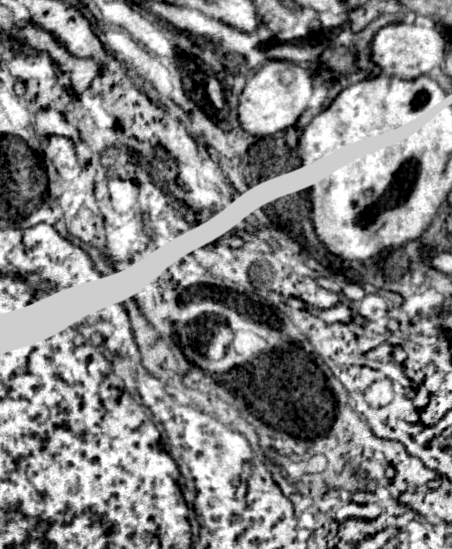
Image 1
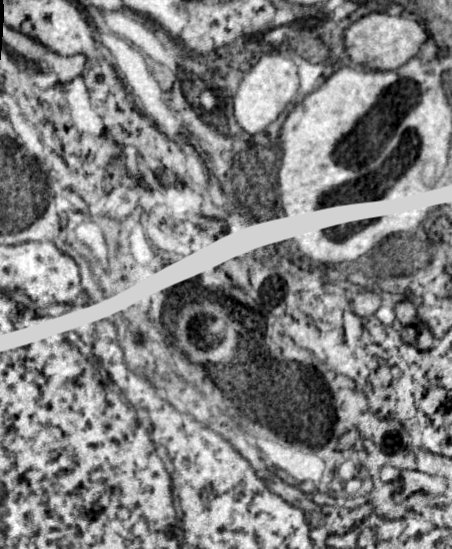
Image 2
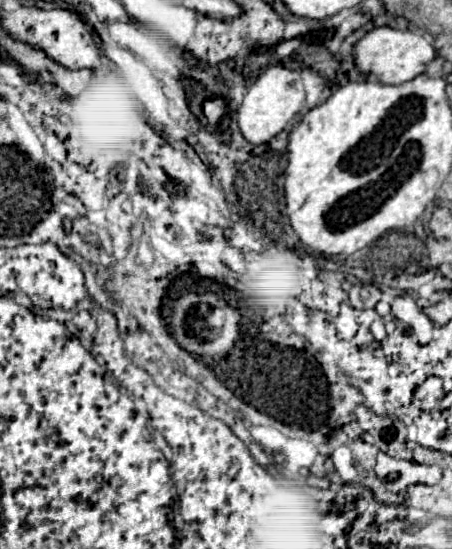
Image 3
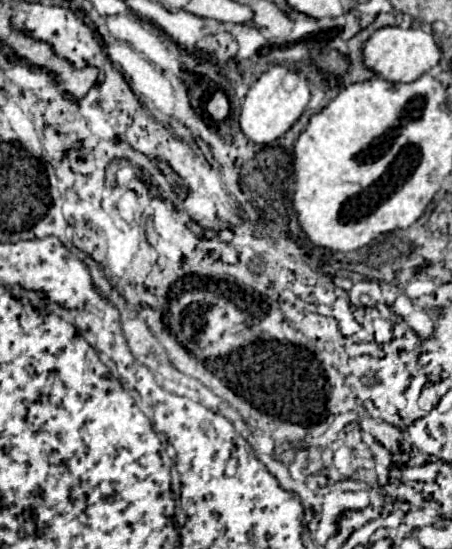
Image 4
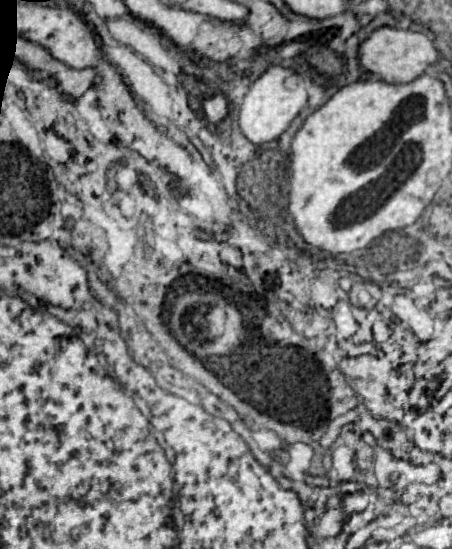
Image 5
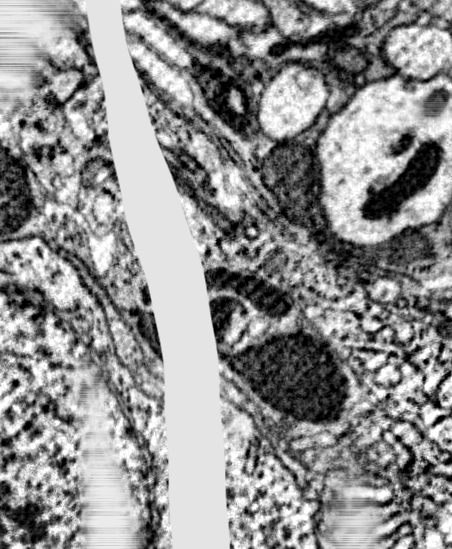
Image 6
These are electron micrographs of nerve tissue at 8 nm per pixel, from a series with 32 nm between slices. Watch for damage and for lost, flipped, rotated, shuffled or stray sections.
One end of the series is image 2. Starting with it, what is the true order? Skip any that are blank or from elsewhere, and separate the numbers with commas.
2, 3, 5, 4, 6, 1

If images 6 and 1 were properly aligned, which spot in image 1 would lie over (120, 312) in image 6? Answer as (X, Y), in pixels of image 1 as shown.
(147, 322)

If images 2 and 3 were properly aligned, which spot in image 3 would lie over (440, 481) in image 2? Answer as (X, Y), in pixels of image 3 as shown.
(437, 472)

